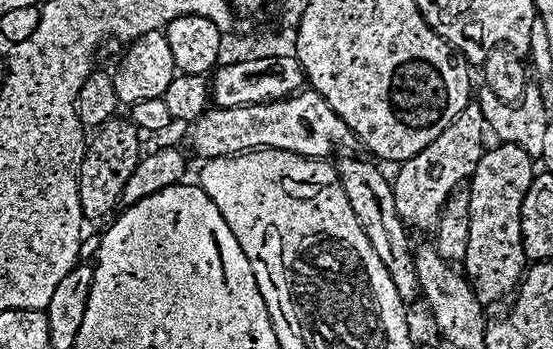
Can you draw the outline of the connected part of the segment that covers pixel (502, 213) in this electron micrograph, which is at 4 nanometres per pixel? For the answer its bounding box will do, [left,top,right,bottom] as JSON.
[463,142,535,305]

